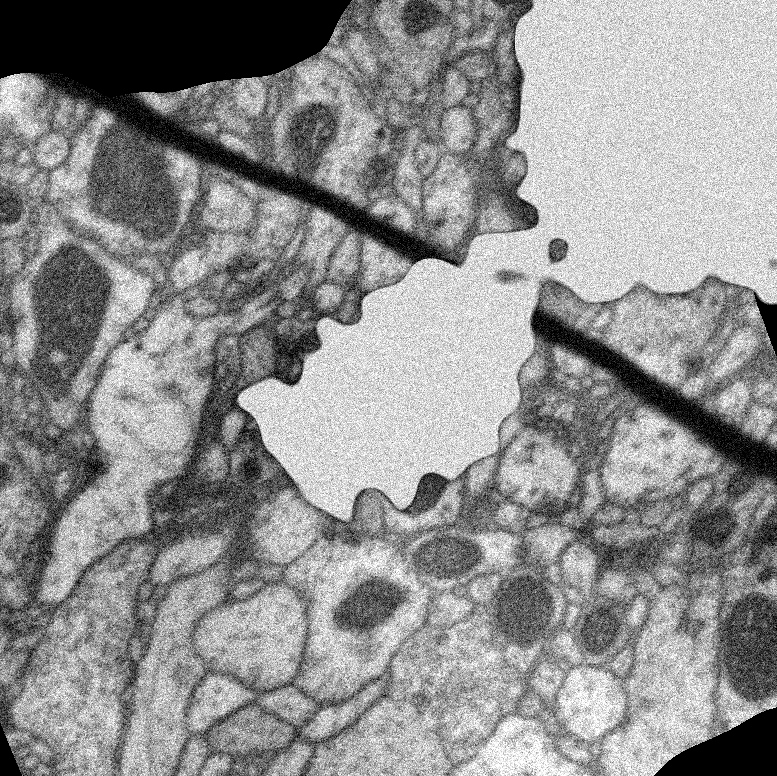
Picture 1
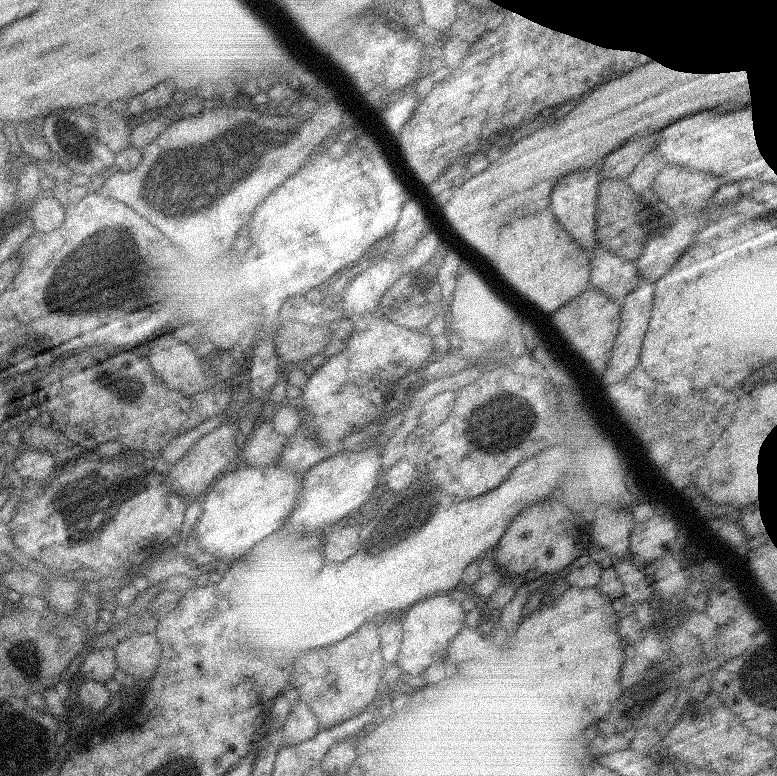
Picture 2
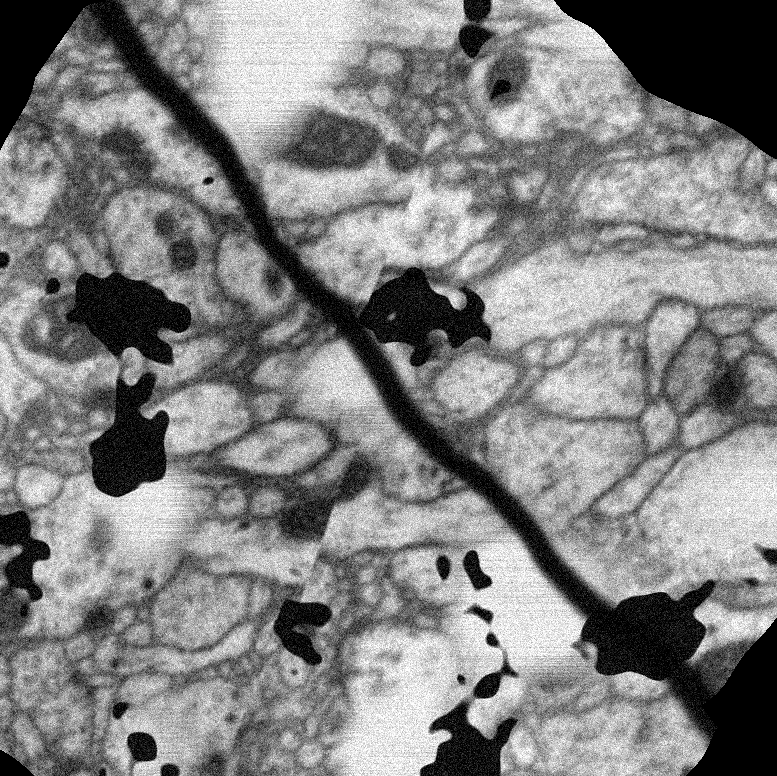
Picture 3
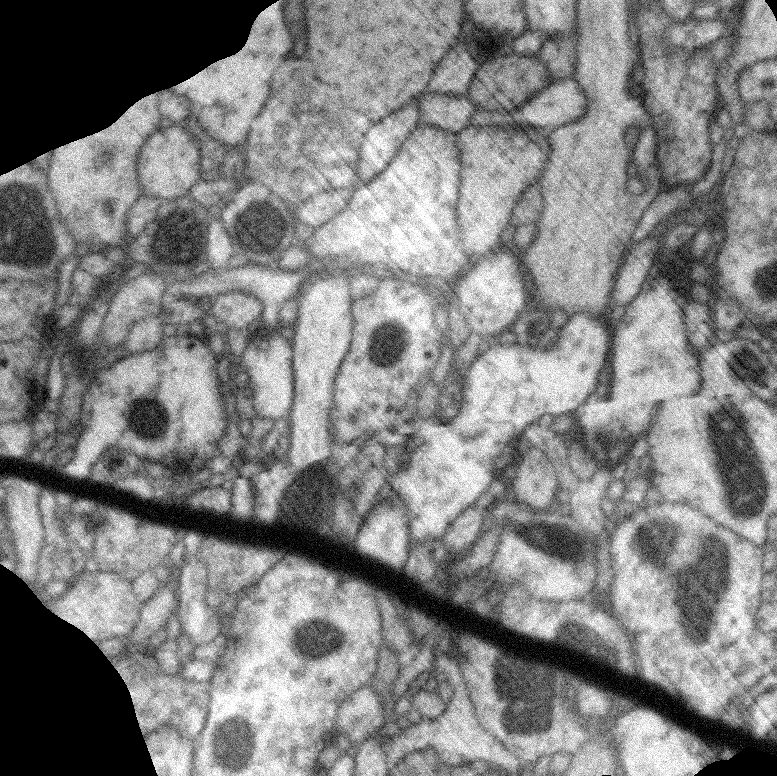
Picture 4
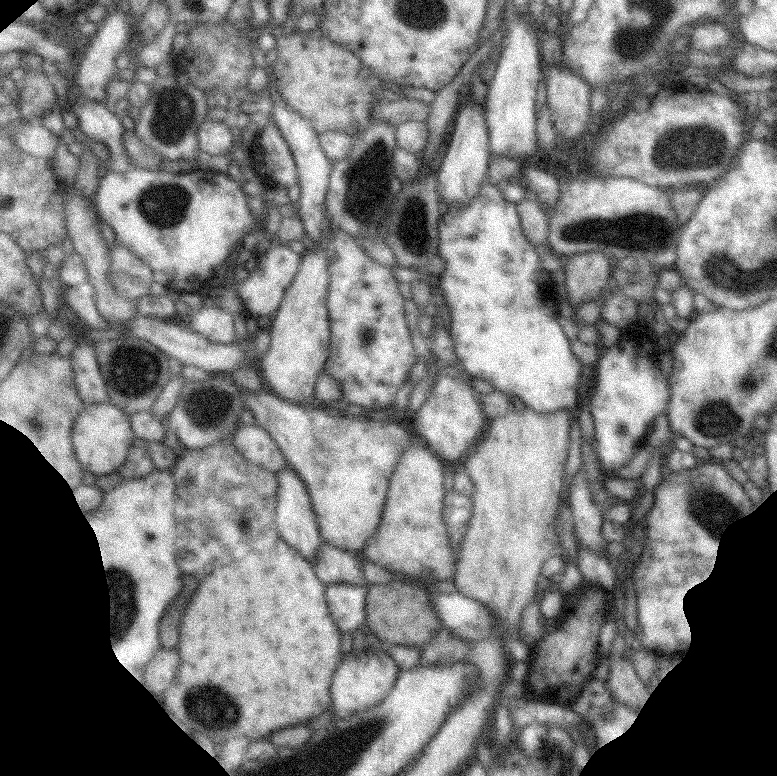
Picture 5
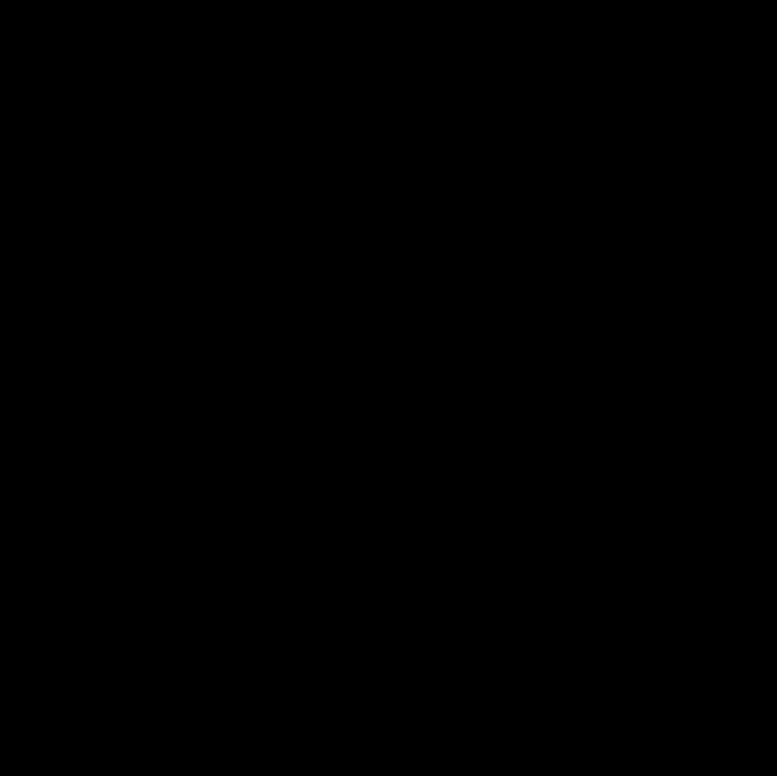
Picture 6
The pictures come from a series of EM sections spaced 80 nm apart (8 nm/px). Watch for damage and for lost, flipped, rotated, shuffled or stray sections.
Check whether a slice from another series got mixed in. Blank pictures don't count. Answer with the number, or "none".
none

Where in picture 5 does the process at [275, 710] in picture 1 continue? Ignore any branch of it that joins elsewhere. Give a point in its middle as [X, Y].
[331, 564]

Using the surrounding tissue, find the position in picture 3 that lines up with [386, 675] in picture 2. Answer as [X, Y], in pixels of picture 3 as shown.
[234, 635]

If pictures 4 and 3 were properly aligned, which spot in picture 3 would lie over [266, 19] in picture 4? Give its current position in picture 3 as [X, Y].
[728, 629]

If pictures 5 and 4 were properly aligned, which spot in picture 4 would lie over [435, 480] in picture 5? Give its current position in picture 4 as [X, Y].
[495, 231]

